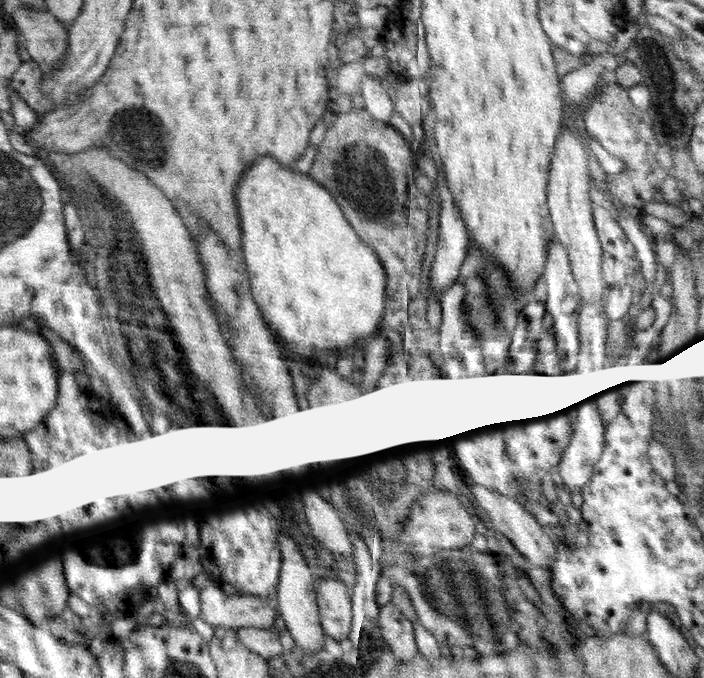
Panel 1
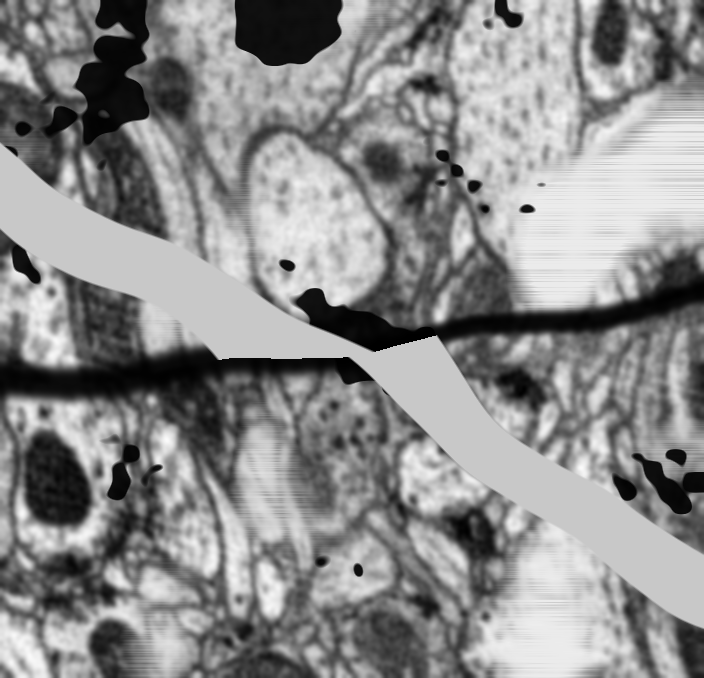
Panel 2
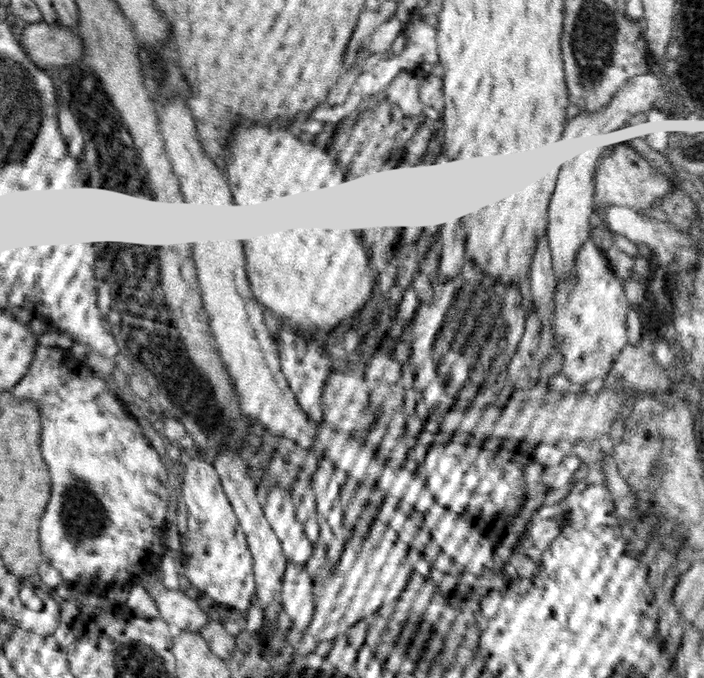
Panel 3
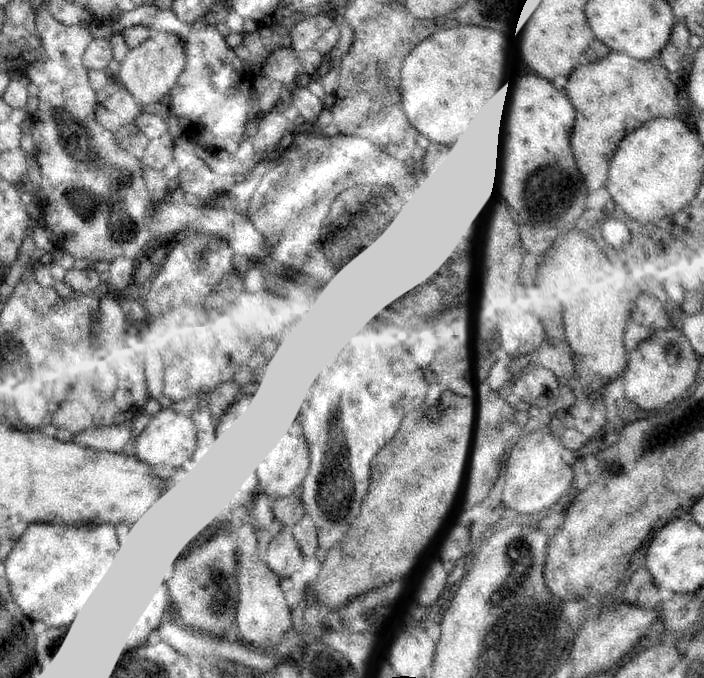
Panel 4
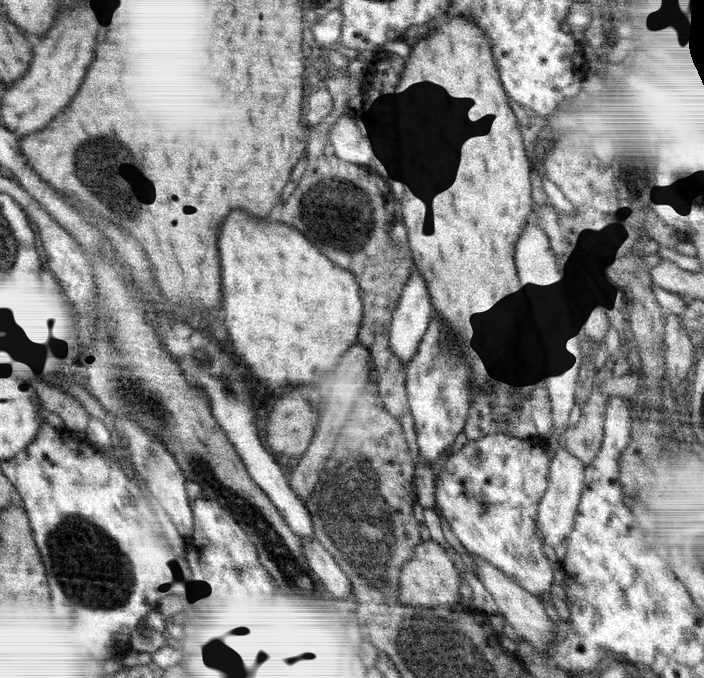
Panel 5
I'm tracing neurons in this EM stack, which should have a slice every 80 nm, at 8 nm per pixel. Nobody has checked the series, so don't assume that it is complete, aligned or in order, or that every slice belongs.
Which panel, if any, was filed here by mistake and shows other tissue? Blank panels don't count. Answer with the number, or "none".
4

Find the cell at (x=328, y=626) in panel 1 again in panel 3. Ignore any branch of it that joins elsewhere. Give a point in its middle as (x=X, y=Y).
(x=298, y=592)

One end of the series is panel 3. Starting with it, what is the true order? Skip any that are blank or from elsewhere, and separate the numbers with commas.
3, 2, 1, 5

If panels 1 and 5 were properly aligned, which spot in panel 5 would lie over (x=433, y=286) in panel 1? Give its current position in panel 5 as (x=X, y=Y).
(x=398, y=334)

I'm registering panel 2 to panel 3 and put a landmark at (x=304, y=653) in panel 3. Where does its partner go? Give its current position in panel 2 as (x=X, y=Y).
(x=274, y=636)

